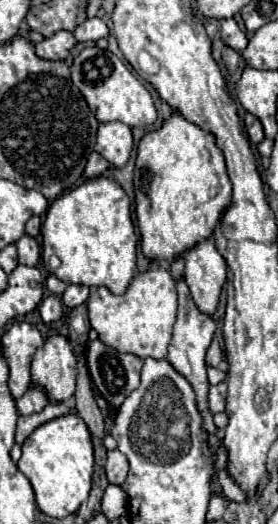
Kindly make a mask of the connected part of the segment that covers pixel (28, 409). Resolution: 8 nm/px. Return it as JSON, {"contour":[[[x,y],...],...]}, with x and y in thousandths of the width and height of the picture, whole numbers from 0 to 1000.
{"contour":[[[112,737],[68,763],[61,763],[61,779],[83,794],[97,790],[126,790],[147,786],[162,775],[176,771],[176,752],[155,737]]]}

